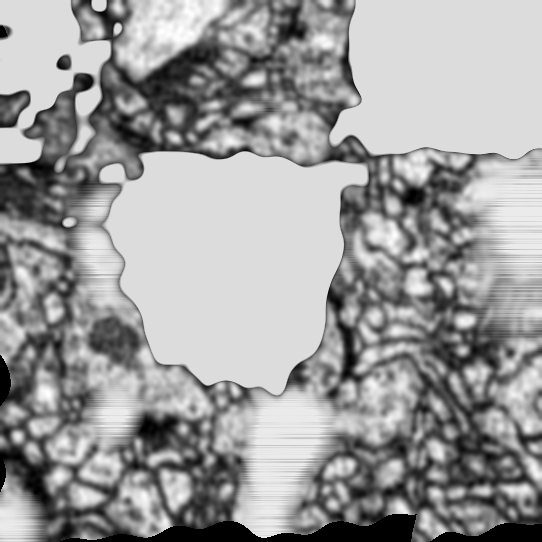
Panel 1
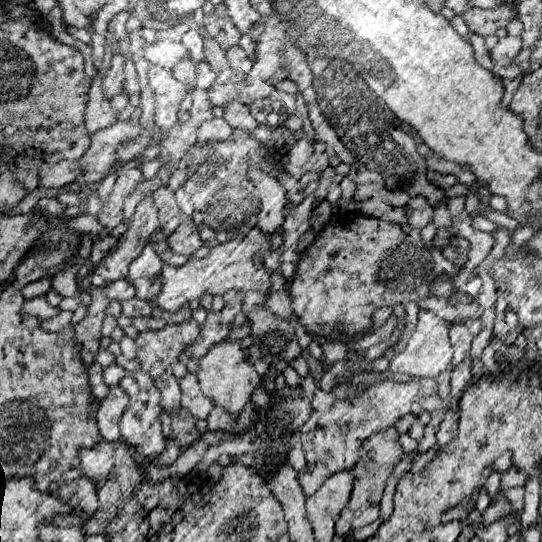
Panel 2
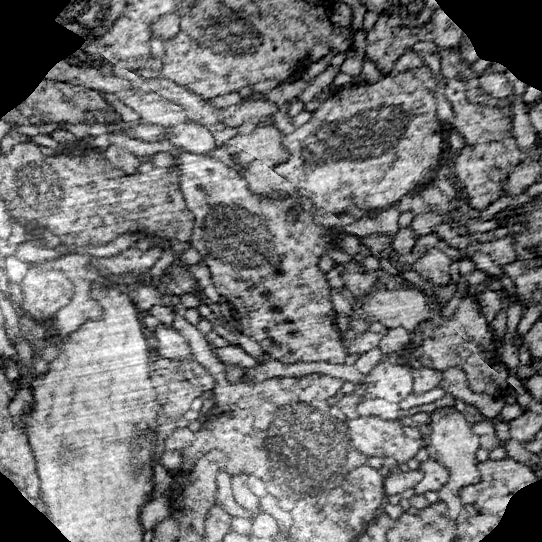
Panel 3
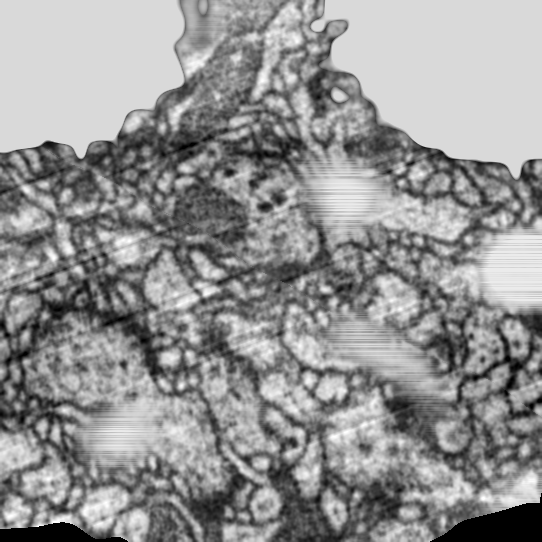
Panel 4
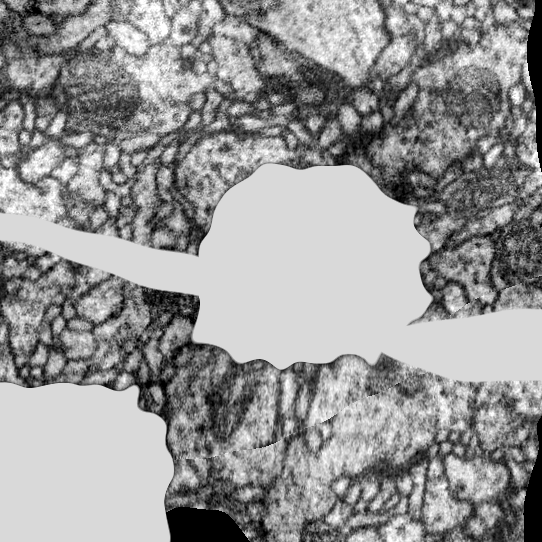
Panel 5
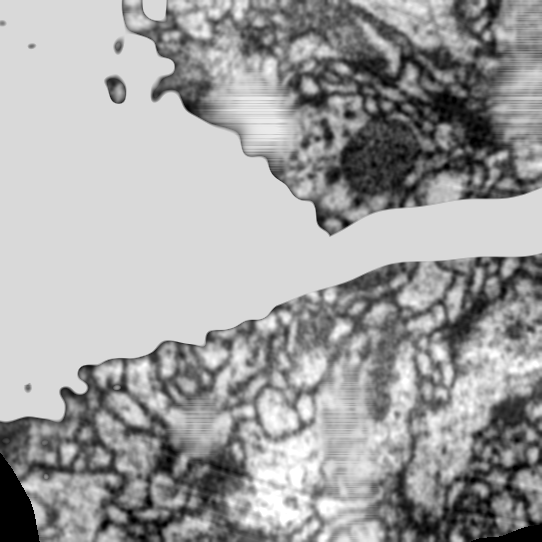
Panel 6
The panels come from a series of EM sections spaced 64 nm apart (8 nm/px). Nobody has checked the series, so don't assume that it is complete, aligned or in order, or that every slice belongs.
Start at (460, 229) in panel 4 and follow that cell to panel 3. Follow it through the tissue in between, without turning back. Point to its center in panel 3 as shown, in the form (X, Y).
(450, 440)

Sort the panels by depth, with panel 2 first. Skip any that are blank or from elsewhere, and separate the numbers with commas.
2, 4, 6, 5, 1, 3

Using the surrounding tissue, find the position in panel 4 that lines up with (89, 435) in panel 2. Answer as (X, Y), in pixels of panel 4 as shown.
(537, 358)

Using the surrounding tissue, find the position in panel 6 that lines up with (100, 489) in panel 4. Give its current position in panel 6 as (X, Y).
(530, 475)

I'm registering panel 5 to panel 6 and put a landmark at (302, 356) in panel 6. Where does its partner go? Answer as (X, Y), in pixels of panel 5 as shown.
(161, 358)

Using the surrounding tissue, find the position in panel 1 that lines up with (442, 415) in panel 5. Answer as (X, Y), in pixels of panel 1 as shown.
(94, 376)

